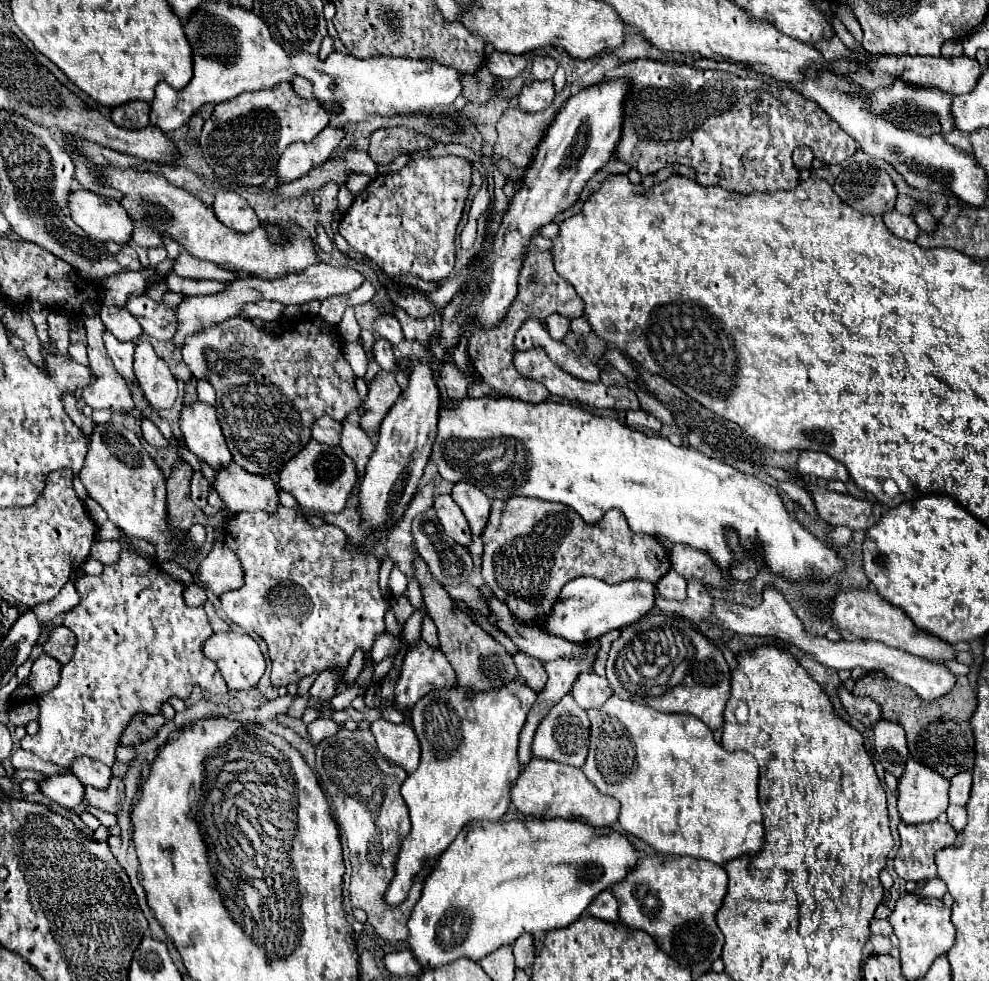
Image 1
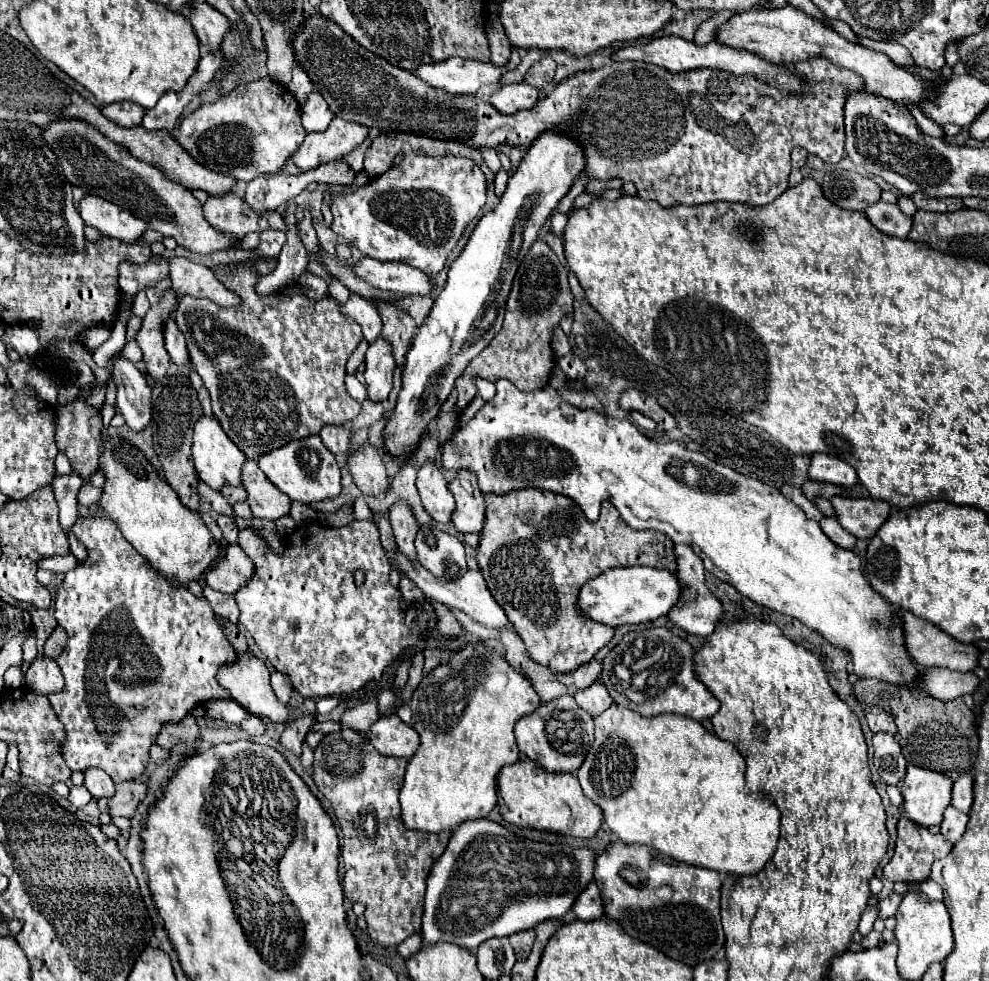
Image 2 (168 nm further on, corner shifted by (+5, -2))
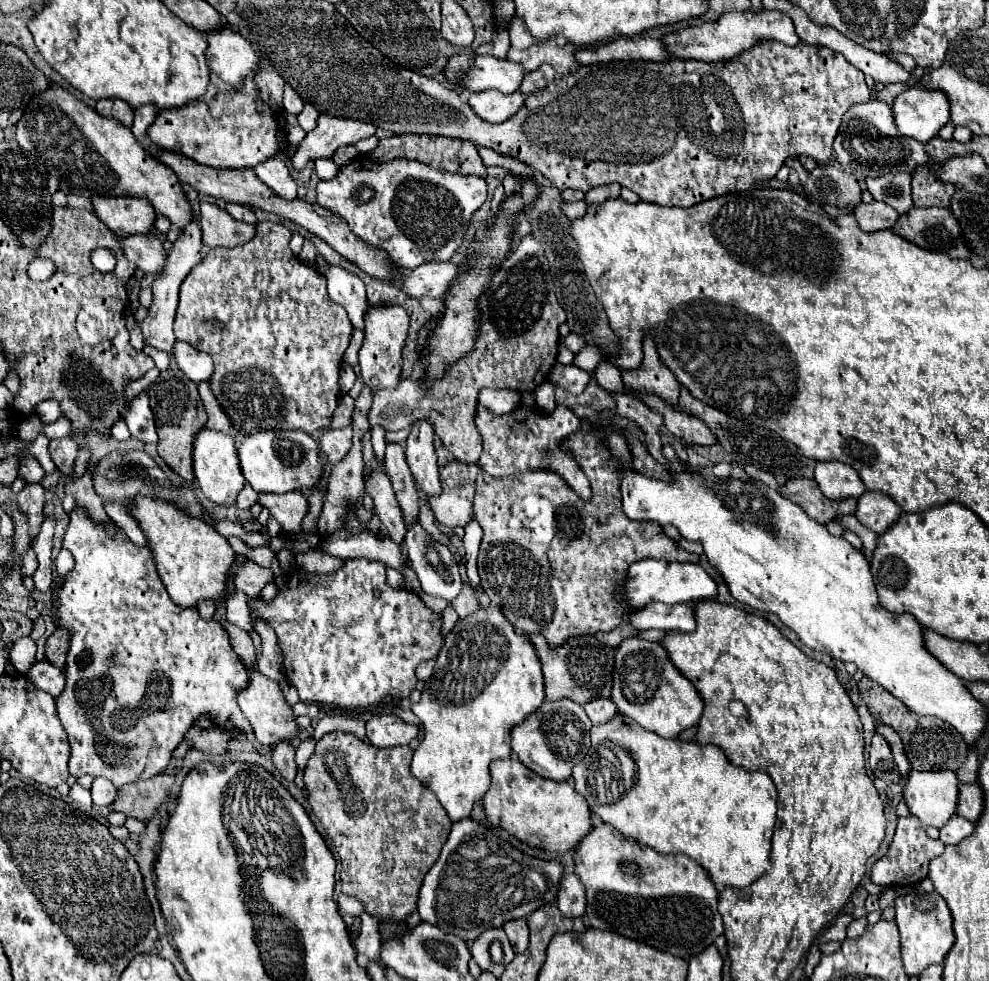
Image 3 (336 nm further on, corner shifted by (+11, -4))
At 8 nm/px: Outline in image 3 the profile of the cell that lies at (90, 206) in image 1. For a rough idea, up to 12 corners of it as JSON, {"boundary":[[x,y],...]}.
{"boundary":[[94,197],[94,215],[116,237],[148,233],[152,205]]}

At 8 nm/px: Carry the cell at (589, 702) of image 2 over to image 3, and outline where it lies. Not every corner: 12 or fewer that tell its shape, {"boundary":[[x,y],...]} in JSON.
{"boundary":[[596,697],[584,705],[590,721],[604,723],[616,715],[612,699]]}

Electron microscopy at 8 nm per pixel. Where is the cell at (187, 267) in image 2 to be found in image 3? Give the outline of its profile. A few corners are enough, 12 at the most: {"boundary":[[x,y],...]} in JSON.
{"boundary":[[154,231],[122,241],[128,261],[144,273],[164,271],[168,251]]}

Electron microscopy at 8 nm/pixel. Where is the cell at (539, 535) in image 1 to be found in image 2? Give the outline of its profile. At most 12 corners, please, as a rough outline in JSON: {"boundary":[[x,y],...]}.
{"boundary":[[484,495],[490,593],[554,673],[614,637],[578,591],[624,565],[676,573],[674,543],[610,503]]}

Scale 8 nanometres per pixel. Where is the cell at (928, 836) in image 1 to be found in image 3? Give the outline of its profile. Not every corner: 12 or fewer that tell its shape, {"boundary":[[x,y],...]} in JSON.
{"boundary":[[912,815],[898,819],[872,883],[916,885],[944,853]]}

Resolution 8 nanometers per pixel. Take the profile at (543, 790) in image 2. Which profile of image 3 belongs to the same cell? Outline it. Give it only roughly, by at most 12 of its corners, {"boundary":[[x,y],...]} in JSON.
{"boundary":[[516,755],[490,765],[486,817],[530,847],[574,849],[592,829],[568,781]]}

